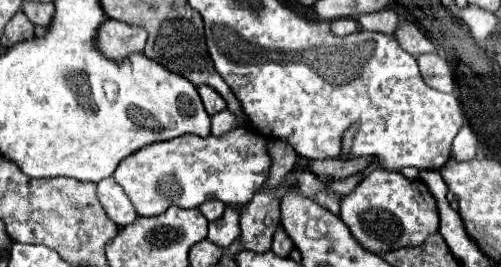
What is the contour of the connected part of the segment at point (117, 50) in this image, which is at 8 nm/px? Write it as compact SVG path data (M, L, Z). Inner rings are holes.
M106 19L96 35L96 47L100 53L116 63L122 63L132 53L142 53L146 43L146 31L114 19Z

